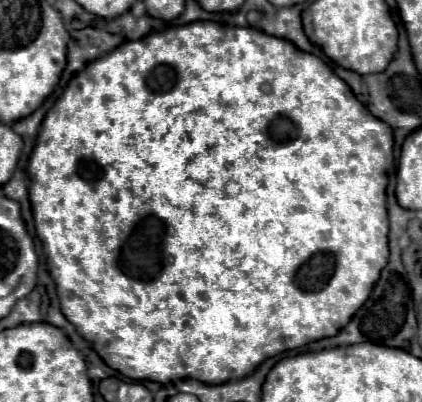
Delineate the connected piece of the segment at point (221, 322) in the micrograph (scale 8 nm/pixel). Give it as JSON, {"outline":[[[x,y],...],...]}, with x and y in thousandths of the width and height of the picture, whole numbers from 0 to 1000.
{"outline":[[[462,52],[441,62],[400,65],[382,77],[367,77],[329,102],[301,102],[291,112],[282,112],[277,122],[239,137],[235,147],[216,152],[192,182],[182,182],[154,231],[140,241],[140,251],[111,276],[92,336],[88,336],[88,361],[73,381],[69,396],[69,415],[64,415],[64,440],[69,440],[69,495],[73,495],[73,515],[78,515],[78,545],[83,545],[83,570],[88,585],[102,604],[102,624],[111,634],[111,664],[116,679],[135,709],[135,729],[145,744],[145,774],[149,784],[178,808],[182,828],[206,843],[211,853],[220,853],[225,873],[244,888],[244,898],[277,918],[287,933],[315,948],[377,948],[377,953],[400,953],[415,943],[467,943],[481,948],[491,958],[528,958],[547,943],[571,943],[585,938],[590,928],[600,928],[609,918],[609,908],[618,898],[628,898],[633,888],[661,883],[671,873],[685,868],[704,868],[713,858],[727,858],[737,848],[765,843],[765,838],[794,838],[794,828],[803,828],[803,818],[813,818],[836,779],[870,749],[889,699],[898,694],[908,664],[917,659],[922,644],[922,600],[917,600],[917,580],[922,580],[922,550],[917,550],[917,500],[915,465],[919,458],[919,420],[934,408],[931,388],[931,331],[927,316],[908,301],[898,301],[893,291],[884,291],[865,261],[855,261],[846,251],[846,241],[836,236],[836,226],[827,221],[827,211],[803,197],[770,152],[761,152],[756,142],[709,127],[690,102],[680,97],[661,97],[647,87],[633,87],[614,72],[600,67],[543,67],[505,52]]]}

